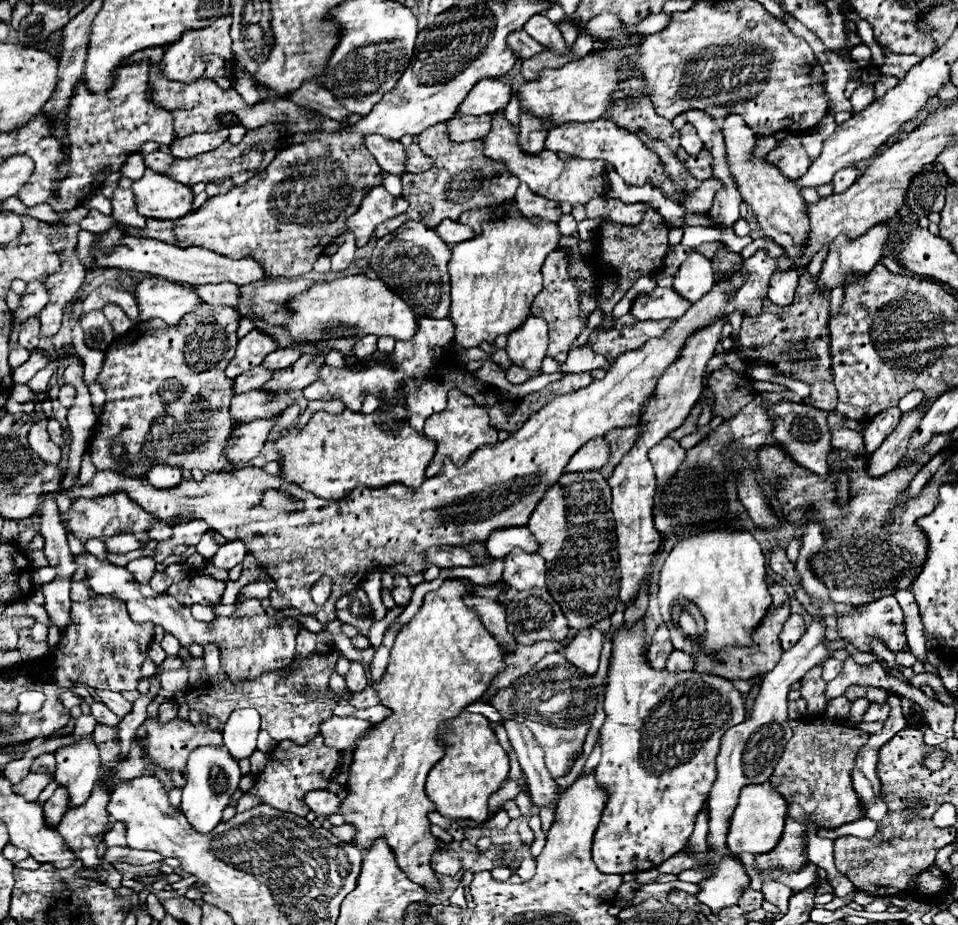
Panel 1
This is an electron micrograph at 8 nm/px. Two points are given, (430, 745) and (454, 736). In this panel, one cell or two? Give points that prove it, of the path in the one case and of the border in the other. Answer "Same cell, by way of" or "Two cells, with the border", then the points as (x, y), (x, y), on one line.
Two cells, with the border (432, 800), (428, 799), (425, 784), (431, 768), (443, 758), (445, 753), (445, 743), (441, 739), (440, 732), (449, 720), (454, 720), (464, 711)

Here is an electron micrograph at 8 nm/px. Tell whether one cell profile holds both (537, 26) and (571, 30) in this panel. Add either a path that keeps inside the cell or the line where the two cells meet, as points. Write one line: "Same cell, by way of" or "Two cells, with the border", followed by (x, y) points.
Two cells, with the border (559, 27), (559, 30), (565, 40), (568, 49)

